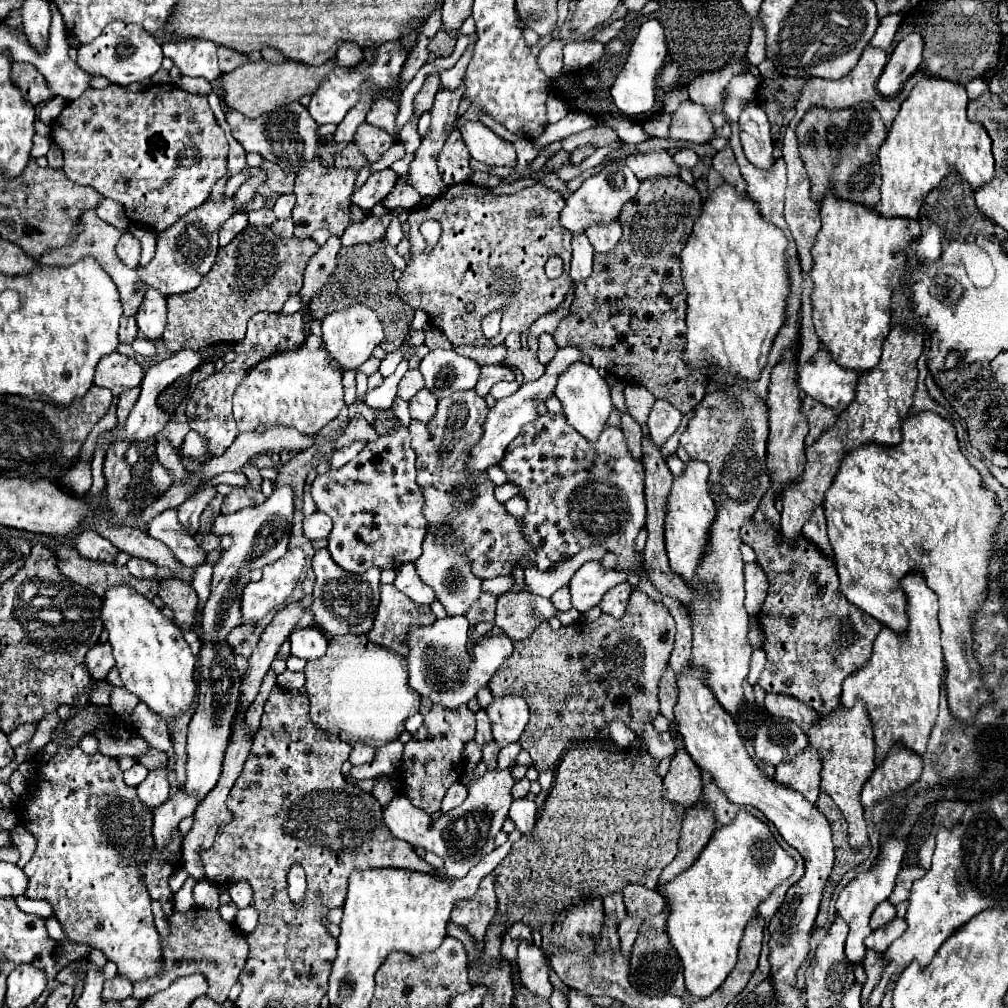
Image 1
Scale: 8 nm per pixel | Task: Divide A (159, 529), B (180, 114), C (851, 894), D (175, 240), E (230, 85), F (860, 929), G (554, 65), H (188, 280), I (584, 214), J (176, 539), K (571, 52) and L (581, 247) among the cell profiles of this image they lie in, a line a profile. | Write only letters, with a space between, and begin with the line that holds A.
A J
B
C F
D H
E
G
I
K
L

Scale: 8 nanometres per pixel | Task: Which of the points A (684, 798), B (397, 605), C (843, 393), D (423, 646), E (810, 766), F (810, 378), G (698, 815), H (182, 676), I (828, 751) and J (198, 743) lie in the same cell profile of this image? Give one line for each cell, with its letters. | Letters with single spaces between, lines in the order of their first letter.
A
B
C F
D
E
G
H
I
J

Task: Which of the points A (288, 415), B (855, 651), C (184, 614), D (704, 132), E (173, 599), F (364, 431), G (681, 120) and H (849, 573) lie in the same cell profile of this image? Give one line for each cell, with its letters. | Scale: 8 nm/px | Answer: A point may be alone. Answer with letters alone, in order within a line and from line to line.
A
B
C E
D G
F
H

